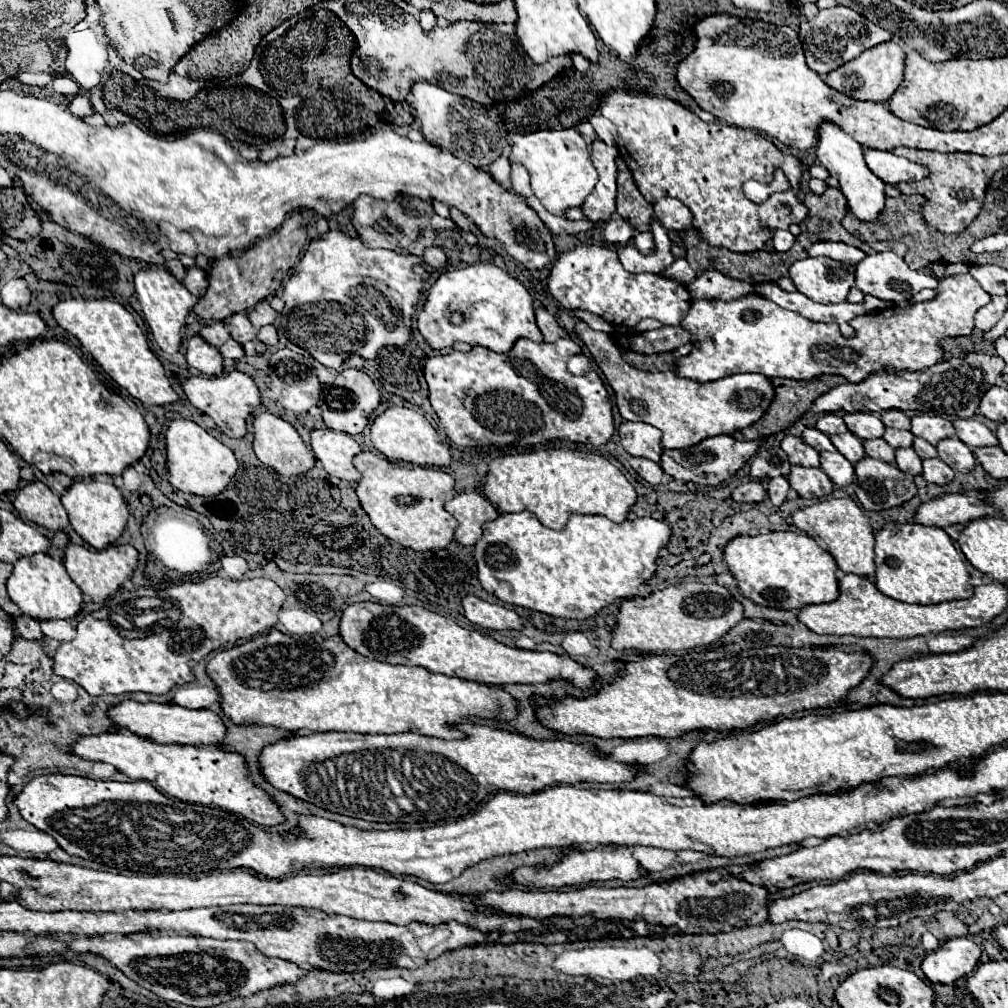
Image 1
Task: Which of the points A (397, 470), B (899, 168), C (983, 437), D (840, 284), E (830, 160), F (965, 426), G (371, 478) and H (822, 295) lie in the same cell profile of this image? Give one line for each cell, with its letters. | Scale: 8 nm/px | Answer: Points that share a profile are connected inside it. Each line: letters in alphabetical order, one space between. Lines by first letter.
A G
B
C F
D H
E

